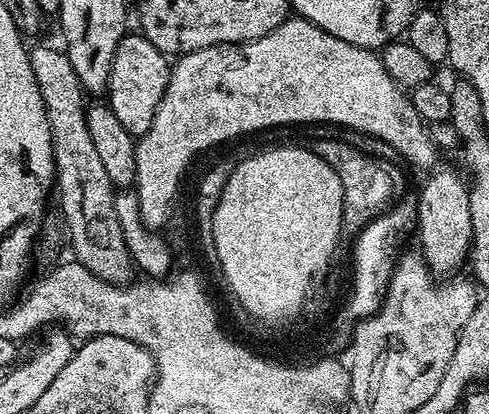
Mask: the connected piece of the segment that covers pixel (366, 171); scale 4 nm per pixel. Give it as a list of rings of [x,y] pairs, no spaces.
[[[336,136],[317,137],[313,142],[308,142],[307,147],[312,153],[319,155],[319,159],[323,159],[323,163],[327,163],[331,171],[335,171],[335,175],[339,175],[345,200],[345,219],[341,222],[341,232],[346,238],[356,238],[371,217],[379,216],[393,204],[398,192],[397,177],[393,174],[396,173],[394,166],[363,151],[355,151],[355,147],[343,143]]]

